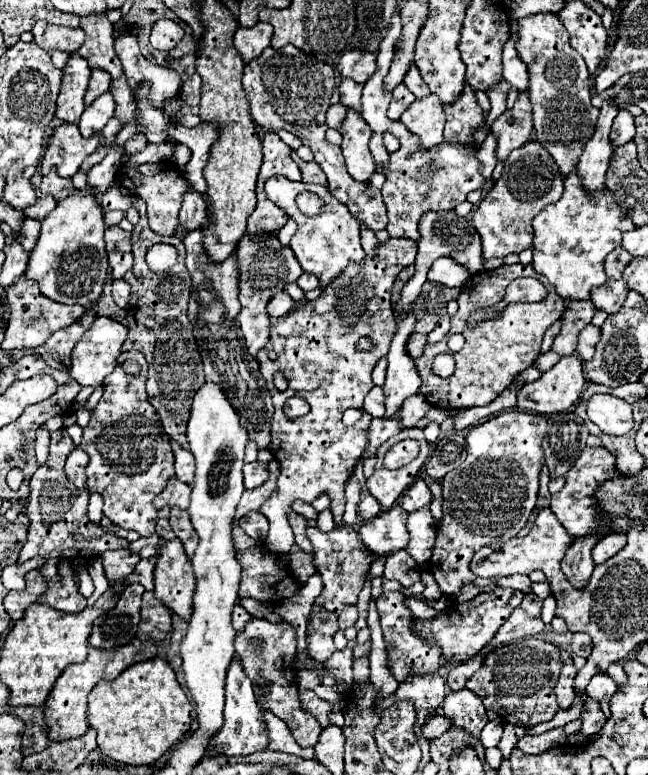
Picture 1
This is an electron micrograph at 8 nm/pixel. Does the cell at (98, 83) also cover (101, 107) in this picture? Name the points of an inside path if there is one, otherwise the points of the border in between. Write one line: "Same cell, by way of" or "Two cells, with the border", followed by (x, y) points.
Two cells, with the border (85, 107), (88, 107), (89, 103), (92, 103), (96, 98), (99, 98), (102, 94), (109, 92)

